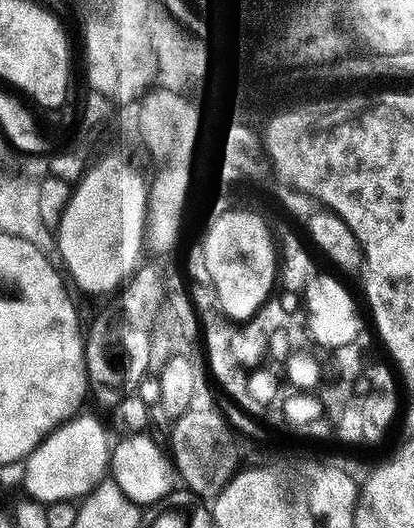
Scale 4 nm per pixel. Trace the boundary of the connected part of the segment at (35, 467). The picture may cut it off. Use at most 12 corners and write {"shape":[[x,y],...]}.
{"shape":[[80,413],[24,462],[25,493],[44,504],[104,480],[111,440]]}

